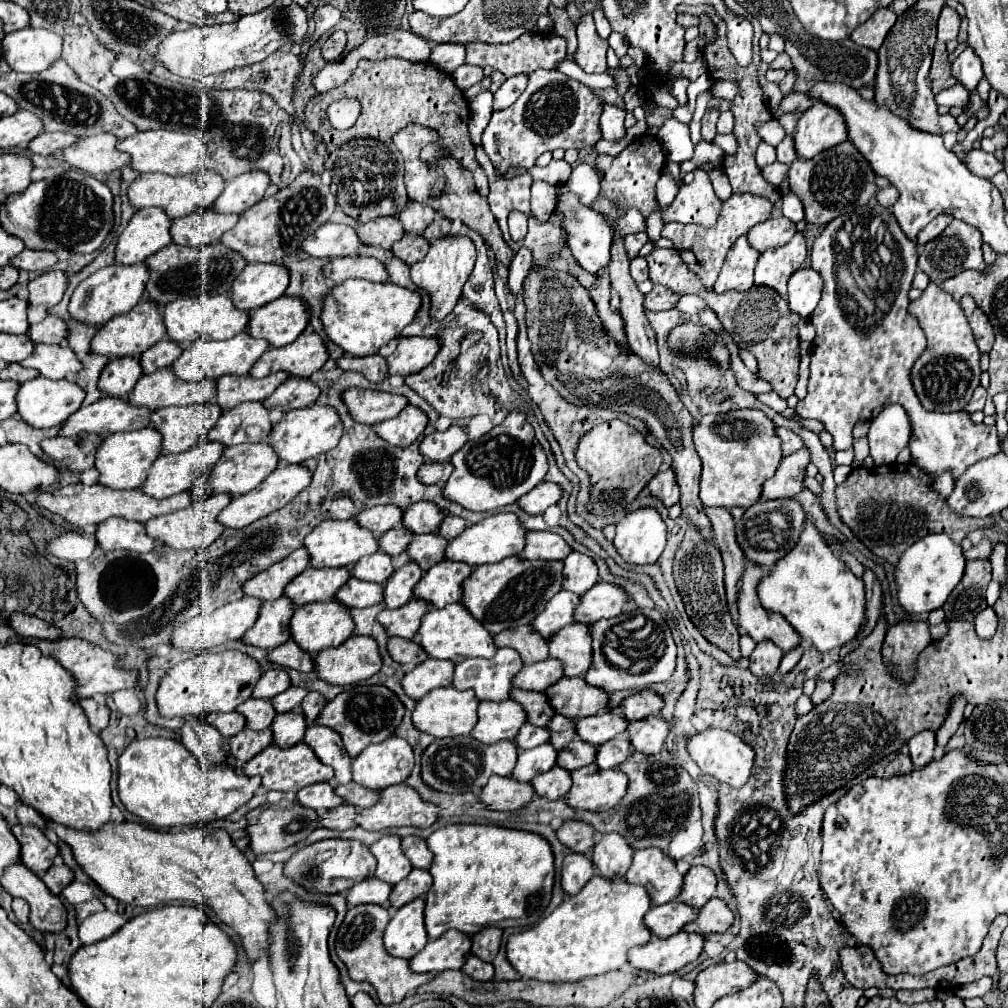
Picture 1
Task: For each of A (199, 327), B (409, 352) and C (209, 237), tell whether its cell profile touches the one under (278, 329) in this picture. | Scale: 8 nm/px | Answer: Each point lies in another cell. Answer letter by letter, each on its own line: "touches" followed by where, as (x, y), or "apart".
A: touches (248, 320)
B: apart
C: apart

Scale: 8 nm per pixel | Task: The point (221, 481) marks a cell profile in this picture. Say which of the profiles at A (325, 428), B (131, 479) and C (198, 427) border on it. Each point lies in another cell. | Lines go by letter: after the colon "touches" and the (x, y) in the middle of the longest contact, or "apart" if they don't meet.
A: touches (275, 452)
B: apart
C: apart

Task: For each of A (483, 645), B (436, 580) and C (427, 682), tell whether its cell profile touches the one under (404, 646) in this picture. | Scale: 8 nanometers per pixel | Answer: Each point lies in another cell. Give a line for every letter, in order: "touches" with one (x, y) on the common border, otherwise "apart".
A: touches (422, 648)
B: apart
C: touches (420, 662)

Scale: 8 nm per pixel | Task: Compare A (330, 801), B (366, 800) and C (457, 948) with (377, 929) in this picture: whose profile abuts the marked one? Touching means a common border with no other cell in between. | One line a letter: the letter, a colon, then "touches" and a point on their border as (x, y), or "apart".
A: apart
B: apart
C: touches (418, 972)

